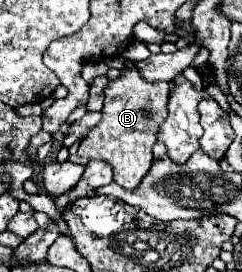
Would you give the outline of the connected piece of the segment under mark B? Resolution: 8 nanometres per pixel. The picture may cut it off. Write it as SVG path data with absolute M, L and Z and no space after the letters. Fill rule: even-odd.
M126 67L118 79L108 83L104 95L102 121L80 143L78 155L110 163L114 169L114 183L122 185L124 189L136 189L154 161L152 147L158 141L160 123L168 115L166 105L170 97L170 85L168 81L148 83L134 67Z

